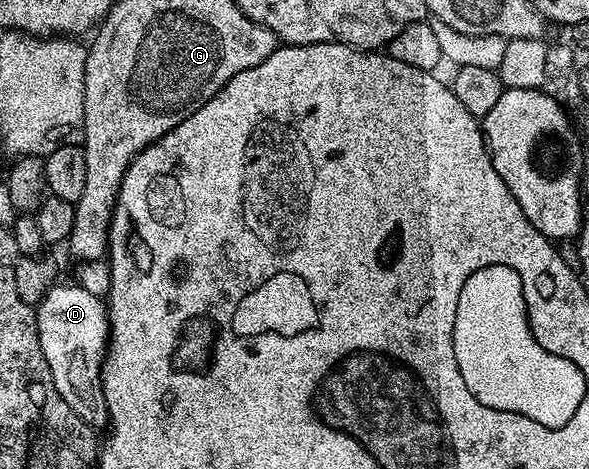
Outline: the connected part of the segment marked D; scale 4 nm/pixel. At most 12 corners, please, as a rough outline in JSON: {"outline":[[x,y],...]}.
{"outline":[[56,283],[36,306],[60,399],[105,426],[105,300]]}

